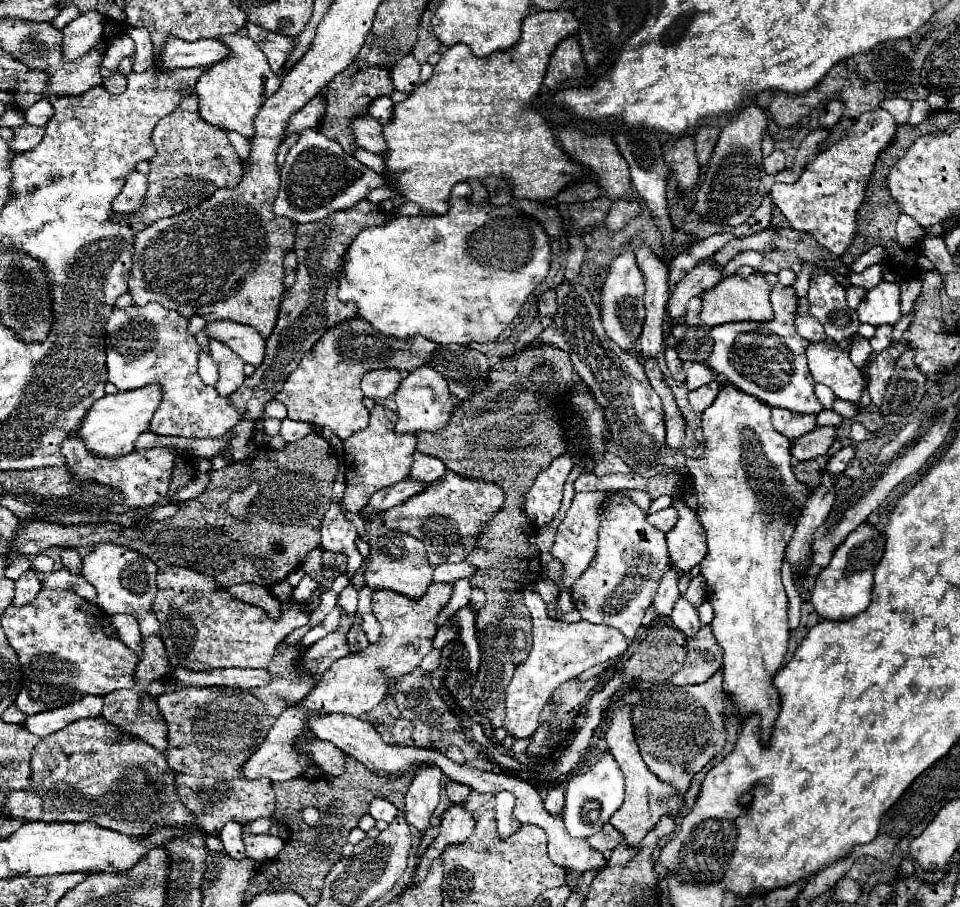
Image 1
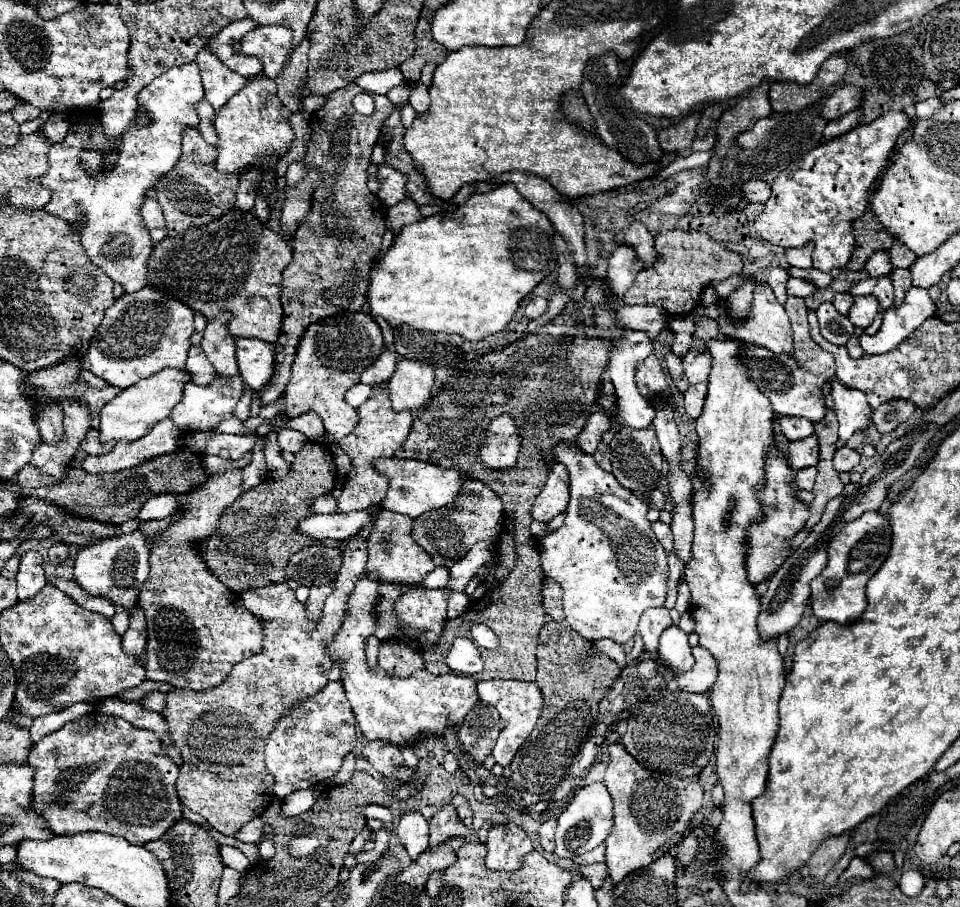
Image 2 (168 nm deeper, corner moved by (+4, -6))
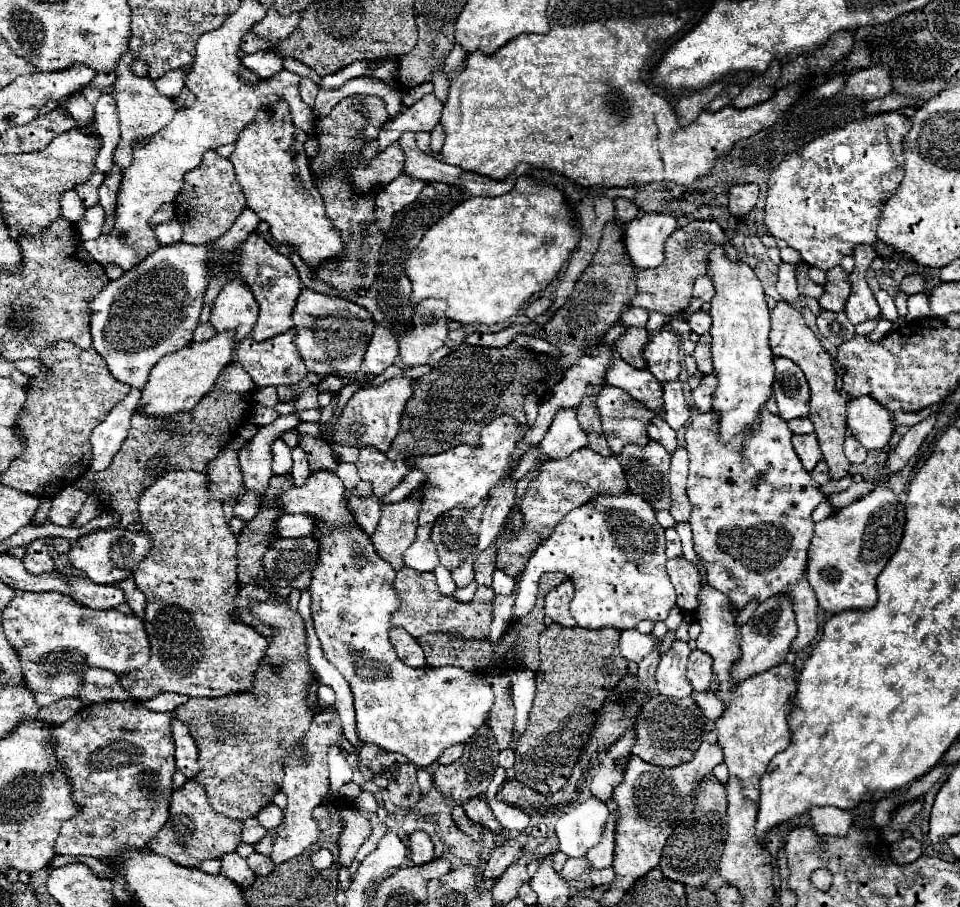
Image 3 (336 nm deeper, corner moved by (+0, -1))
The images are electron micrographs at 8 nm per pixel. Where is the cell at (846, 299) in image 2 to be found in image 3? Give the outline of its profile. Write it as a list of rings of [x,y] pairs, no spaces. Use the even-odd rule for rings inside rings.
[[[840,266],[830,268],[828,270],[828,282],[826,282],[826,292],[824,296],[820,296],[820,306],[824,310],[832,310],[832,312],[840,312],[844,310],[844,304],[850,296],[850,282],[848,282],[848,274],[840,270]]]

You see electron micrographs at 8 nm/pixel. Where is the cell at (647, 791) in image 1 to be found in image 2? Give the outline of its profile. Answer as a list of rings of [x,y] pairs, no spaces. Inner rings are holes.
[[[620,743],[610,745],[608,753],[610,763],[604,775],[604,785],[614,803],[614,827],[606,839],[606,865],[612,883],[620,883],[628,873],[648,867],[684,837],[694,813],[702,807],[704,787],[698,777],[678,779],[644,769]]]

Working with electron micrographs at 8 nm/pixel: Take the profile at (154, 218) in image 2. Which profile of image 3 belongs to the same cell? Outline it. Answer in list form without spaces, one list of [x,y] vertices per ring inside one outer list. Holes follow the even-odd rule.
[[[176,220],[158,224],[158,226],[154,228],[154,232],[156,232],[156,238],[158,238],[158,242],[160,242],[162,246],[174,244],[174,242],[178,242],[178,240],[182,238],[182,228],[180,228],[180,224],[178,224]]]

